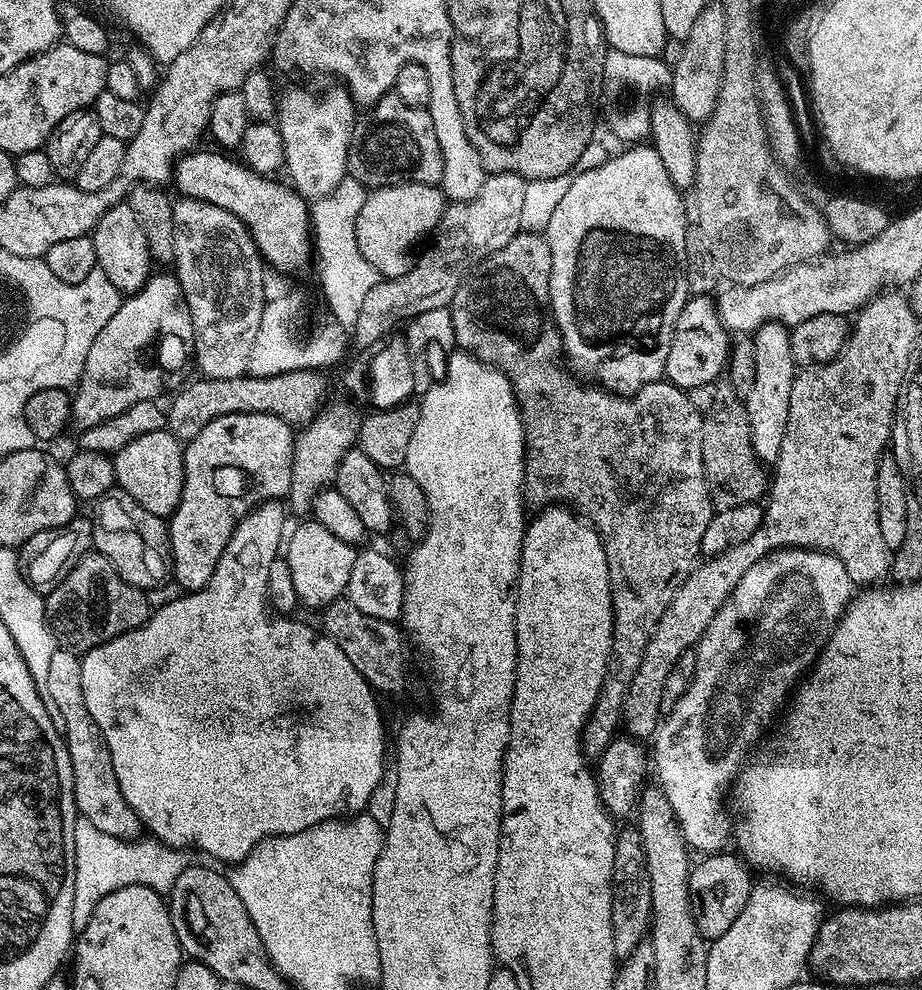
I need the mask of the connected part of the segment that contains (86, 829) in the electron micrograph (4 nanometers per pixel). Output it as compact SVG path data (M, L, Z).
M77 819L74 826L74 906L72 907L72 931L79 934L90 922L90 914L94 914L94 906L106 898L106 894L114 894L114 890L122 890L128 886L144 886L152 888L161 894L171 892L174 882L178 882L178 874L190 866L189 853L178 848L168 848L165 844L155 839L119 840L110 834L102 834L98 826L94 826L89 820Z

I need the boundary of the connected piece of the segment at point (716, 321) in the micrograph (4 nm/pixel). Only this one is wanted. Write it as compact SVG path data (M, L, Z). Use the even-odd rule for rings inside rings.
M711 295L692 296L682 306L682 314L678 314L664 376L669 384L685 390L715 385L727 369L729 351L730 333L720 321L715 299Z

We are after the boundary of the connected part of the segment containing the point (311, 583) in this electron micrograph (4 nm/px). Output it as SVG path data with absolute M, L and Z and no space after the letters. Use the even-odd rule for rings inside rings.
M305 519L305 524L300 524L292 532L292 537L286 540L286 559L290 566L290 575L294 578L294 590L297 601L308 608L323 610L334 601L341 599L348 588L348 583L353 583L354 573L357 571L356 557L357 549L353 545L342 542L340 538L334 538L330 530L325 530L316 520Z

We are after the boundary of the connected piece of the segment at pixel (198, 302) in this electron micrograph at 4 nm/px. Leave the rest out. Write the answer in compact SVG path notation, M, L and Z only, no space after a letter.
M180 198L174 203L174 275L180 289L184 291L184 301L188 304L188 309L192 315L192 325L194 326L194 334L196 335L196 343L194 345L194 364L200 367L199 375L201 377L209 376L210 378L238 378L245 375L248 371L248 363L250 362L250 350L253 349L254 338L257 337L259 322L262 319L263 308L266 299L263 294L263 278L266 275L266 265L260 259L260 252L256 248L255 241L252 240L251 233L240 219L234 214L230 214L230 210L222 210L218 206L214 206L210 202L202 202L191 198Z

